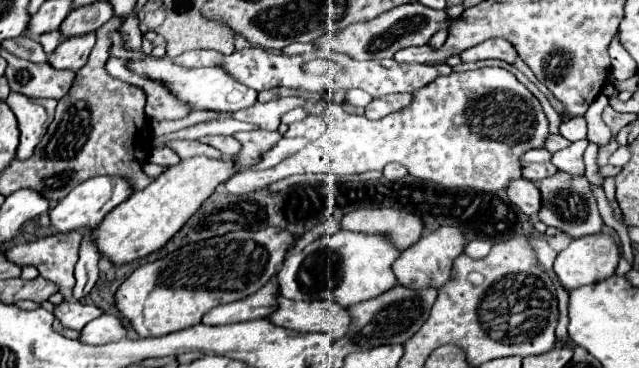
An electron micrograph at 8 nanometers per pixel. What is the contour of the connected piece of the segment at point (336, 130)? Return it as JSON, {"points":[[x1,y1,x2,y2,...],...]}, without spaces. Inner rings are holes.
{"points":[[485,67,477,71,463,71,451,73,451,77,439,77,427,85,427,89,419,89,413,95,413,103,397,113,391,113,379,121,371,121,367,117,349,115,337,103,329,103,323,111,323,119,327,121,327,131,305,145,297,155,287,157,279,165,263,171,241,171,235,173,227,183,225,189,233,195,245,195,253,191,263,191,271,183,281,181,291,175,299,173,363,173,377,169,381,171,387,163,397,161,409,169,411,175,435,181,447,187,473,187,481,193,495,193,497,189,505,189,511,177,521,177,519,155,543,147,545,137,549,135,547,117,541,111,541,105,533,93,525,85,521,85,509,71,497,67]]}

